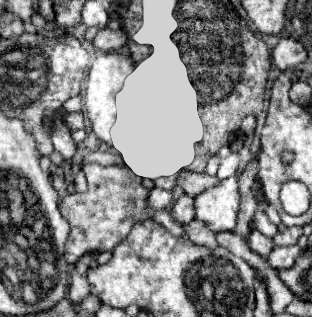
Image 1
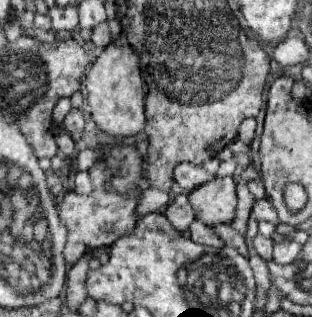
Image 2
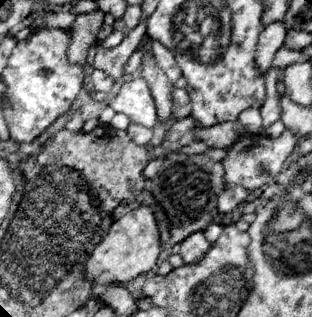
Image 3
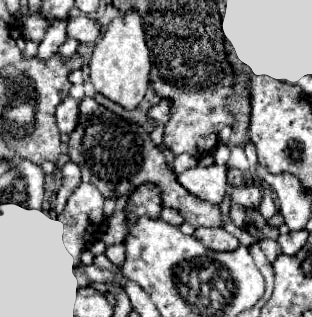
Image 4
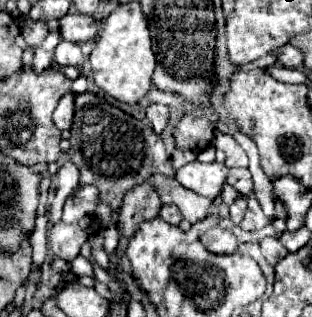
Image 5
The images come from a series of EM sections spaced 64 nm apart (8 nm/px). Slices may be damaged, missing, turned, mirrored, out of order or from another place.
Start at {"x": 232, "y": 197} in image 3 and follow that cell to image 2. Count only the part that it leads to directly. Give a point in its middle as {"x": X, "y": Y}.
{"x": 84, "y": 187}

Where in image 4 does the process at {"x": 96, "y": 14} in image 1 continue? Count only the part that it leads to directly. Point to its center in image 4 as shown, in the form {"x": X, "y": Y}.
{"x": 87, "y": 0}

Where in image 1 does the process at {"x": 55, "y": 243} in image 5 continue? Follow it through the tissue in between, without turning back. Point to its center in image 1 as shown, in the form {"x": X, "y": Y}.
{"x": 116, "y": 200}

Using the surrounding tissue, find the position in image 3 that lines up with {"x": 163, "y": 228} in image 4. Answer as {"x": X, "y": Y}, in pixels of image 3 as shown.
{"x": 197, "y": 102}

